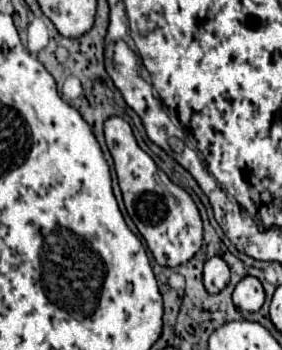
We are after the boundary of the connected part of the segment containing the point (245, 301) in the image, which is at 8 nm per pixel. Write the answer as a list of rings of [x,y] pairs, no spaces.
[[[245,275],[233,291],[233,301],[241,311],[259,311],[263,299],[265,299],[265,291],[261,287],[261,281],[251,275]]]

